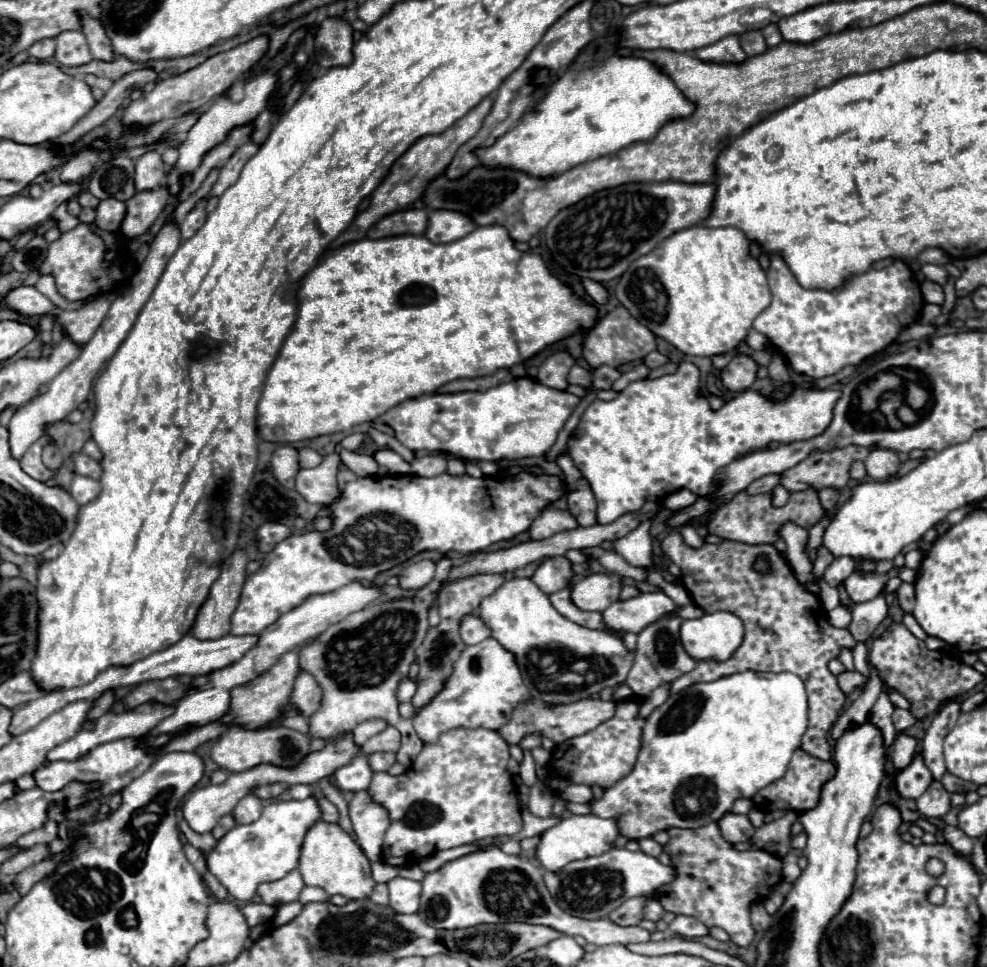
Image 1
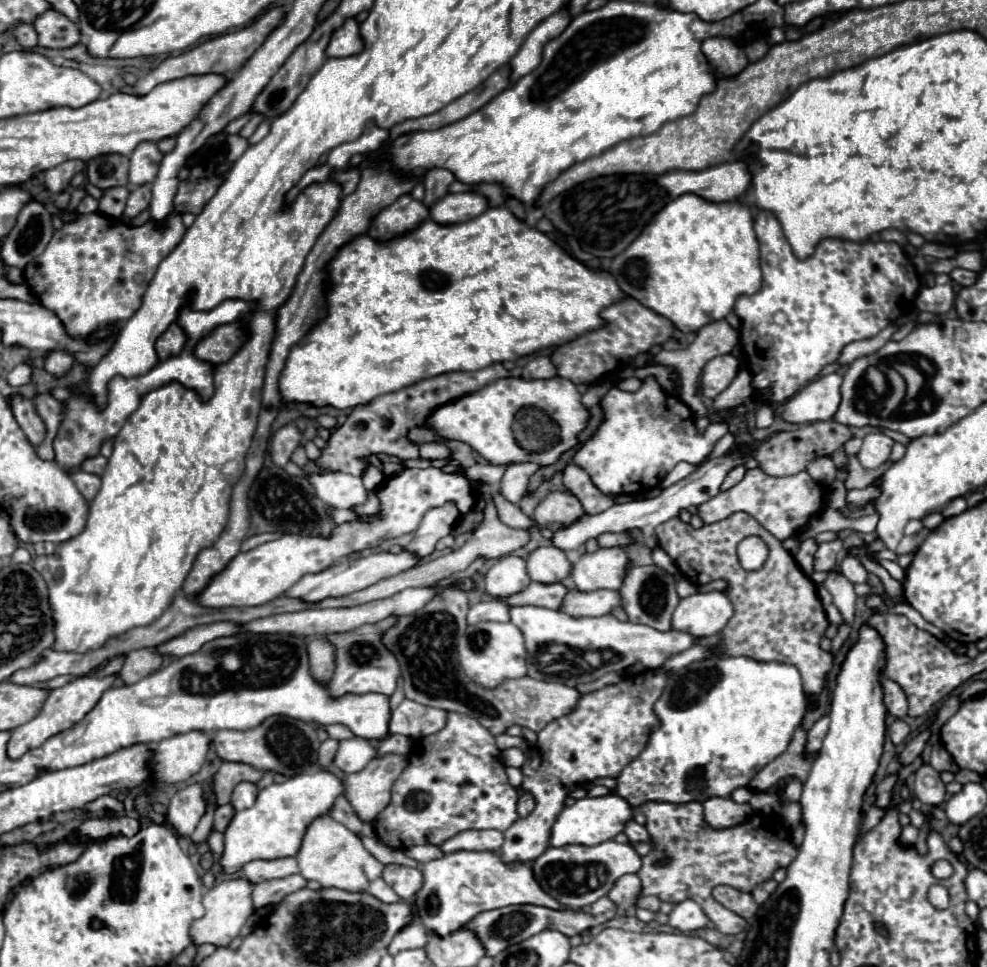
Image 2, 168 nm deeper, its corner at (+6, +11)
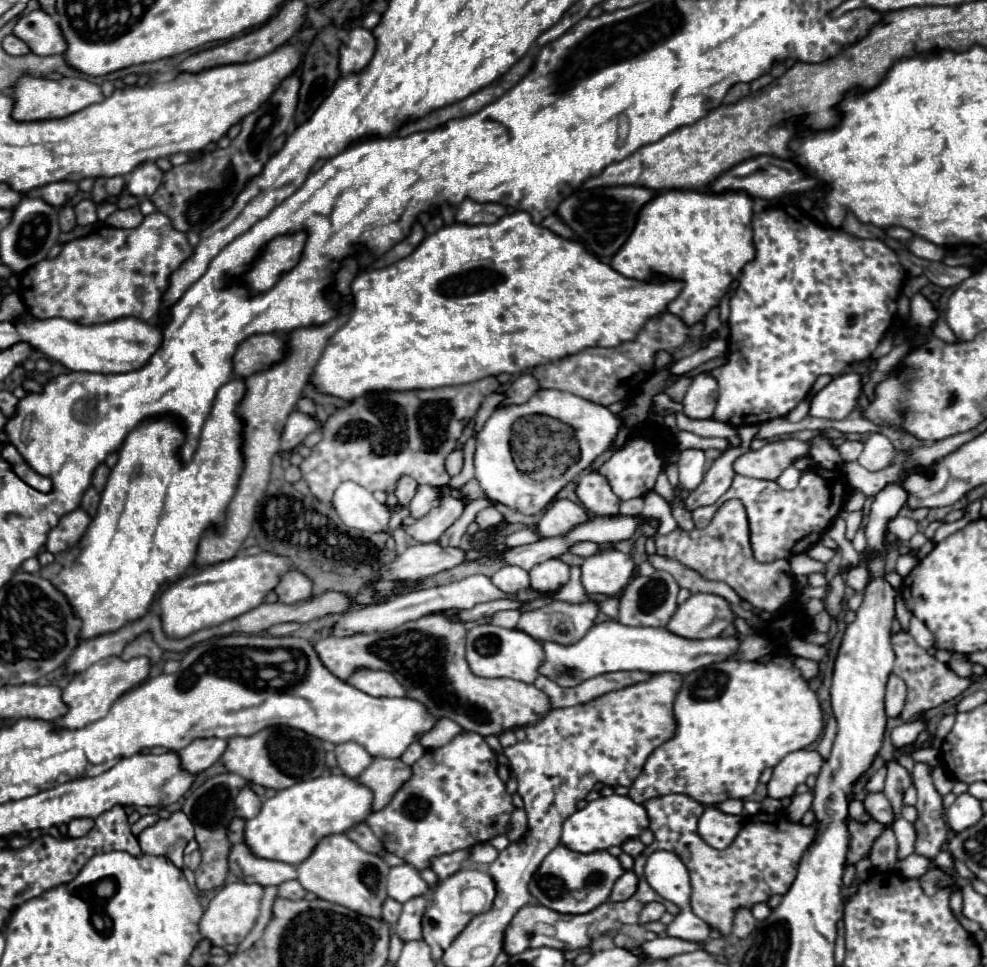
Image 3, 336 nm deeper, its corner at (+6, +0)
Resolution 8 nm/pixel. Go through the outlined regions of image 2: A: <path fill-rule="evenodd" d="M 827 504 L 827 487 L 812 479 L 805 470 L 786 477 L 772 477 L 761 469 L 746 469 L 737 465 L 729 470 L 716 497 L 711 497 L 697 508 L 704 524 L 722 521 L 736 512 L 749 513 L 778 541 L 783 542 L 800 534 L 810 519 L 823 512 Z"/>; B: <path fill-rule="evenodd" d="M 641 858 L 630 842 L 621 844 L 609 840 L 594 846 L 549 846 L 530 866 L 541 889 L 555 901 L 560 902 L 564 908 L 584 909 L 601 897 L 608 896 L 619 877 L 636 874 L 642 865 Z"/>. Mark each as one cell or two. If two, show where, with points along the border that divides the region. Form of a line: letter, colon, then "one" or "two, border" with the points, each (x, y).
A: two, border (746, 469), (744, 475), (735, 484), (725, 490), (720, 490)
B: one

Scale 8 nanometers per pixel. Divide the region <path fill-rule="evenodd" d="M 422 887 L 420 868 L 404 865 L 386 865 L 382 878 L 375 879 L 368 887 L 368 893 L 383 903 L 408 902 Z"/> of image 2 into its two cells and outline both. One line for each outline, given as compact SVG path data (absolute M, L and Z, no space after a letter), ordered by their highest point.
M396 864L386 865L382 879L404 902L408 902L409 898L416 896L417 891L422 887L420 868Z
M382 878L375 879L368 887L368 893L376 897L378 901L383 903L398 903L402 902L397 893L393 892L393 889L389 888L389 885L385 883L385 880Z

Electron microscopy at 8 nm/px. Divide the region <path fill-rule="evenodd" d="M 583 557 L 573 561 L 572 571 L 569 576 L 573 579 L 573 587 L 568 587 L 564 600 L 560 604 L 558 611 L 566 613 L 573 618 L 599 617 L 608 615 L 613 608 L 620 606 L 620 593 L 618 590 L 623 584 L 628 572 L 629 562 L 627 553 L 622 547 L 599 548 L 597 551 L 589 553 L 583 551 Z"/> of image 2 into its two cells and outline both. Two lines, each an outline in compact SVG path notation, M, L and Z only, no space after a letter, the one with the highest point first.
M622 547L599 548L597 551L589 553L583 551L583 557L573 561L572 571L569 576L573 579L573 587L581 592L596 592L597 589L619 590L628 572L629 562L627 553Z
M568 587L558 611L573 618L599 617L608 615L620 606L618 590L597 589L596 592L581 592L576 587Z

